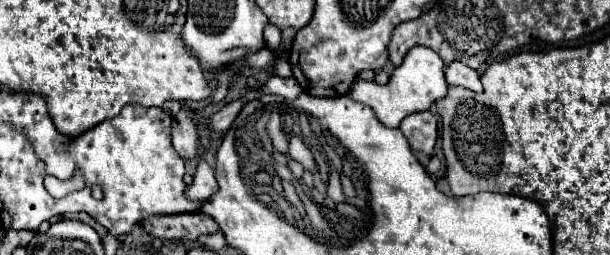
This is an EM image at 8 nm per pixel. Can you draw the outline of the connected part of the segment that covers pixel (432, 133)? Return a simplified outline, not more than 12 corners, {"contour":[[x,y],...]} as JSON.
{"contour":[[431,112],[407,116],[399,130],[413,152],[431,158],[437,118]]}

